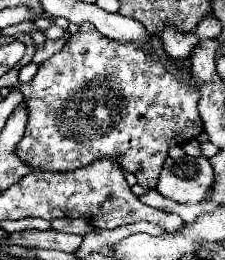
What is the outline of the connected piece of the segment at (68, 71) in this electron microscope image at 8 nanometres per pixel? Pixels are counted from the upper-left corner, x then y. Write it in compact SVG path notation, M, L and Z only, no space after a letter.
M82 24L64 48L40 66L38 74L28 84L18 84L18 90L24 96L28 122L16 154L24 162L50 172L78 170L102 156L110 156L130 170L140 186L156 188L160 168L168 158L168 148L172 144L182 146L196 138L202 132L202 120L196 108L200 92L186 82L180 82L180 78L166 68L170 56L156 36L152 38L152 50L156 50L156 54L148 58L148 52L140 50L140 46L132 46L132 42L112 42L92 24Z

